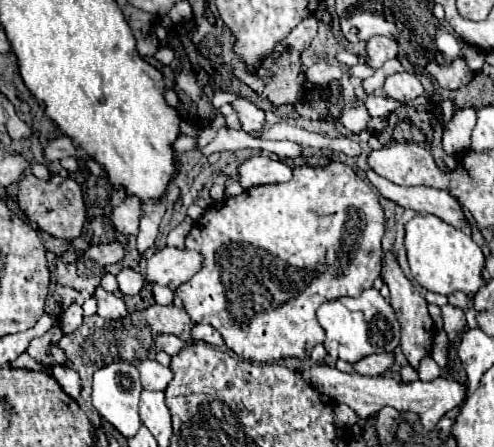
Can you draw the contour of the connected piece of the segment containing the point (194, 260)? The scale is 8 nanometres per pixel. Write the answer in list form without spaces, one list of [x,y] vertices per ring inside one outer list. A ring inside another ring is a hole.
[[[165,247],[157,251],[145,265],[147,281],[167,285],[169,289],[177,289],[187,283],[203,265],[203,255],[193,249],[177,249]]]

